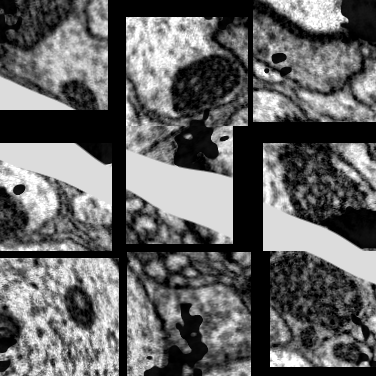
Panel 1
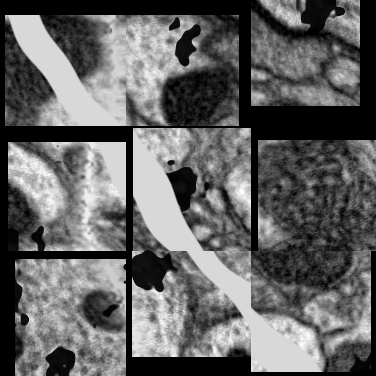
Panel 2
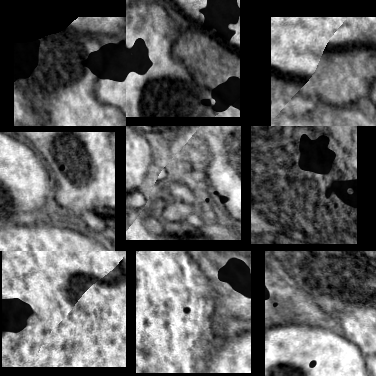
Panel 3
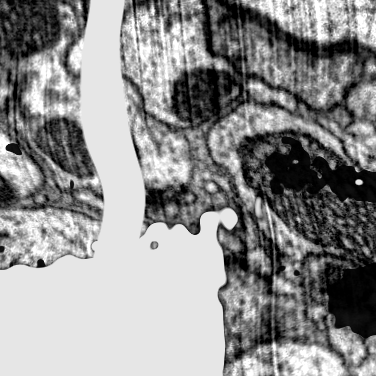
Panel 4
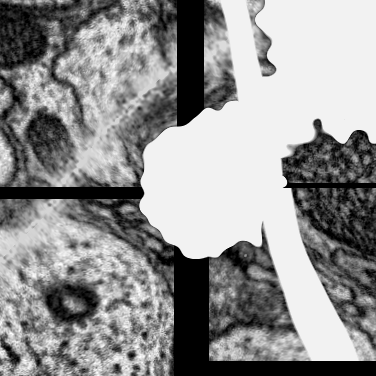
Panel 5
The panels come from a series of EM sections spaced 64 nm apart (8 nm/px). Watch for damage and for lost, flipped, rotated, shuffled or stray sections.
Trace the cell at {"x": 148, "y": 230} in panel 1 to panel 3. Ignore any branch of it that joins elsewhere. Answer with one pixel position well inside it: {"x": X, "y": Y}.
{"x": 178, "y": 190}

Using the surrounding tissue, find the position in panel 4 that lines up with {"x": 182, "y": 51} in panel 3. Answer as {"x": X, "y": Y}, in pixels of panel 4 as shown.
{"x": 224, "y": 42}

